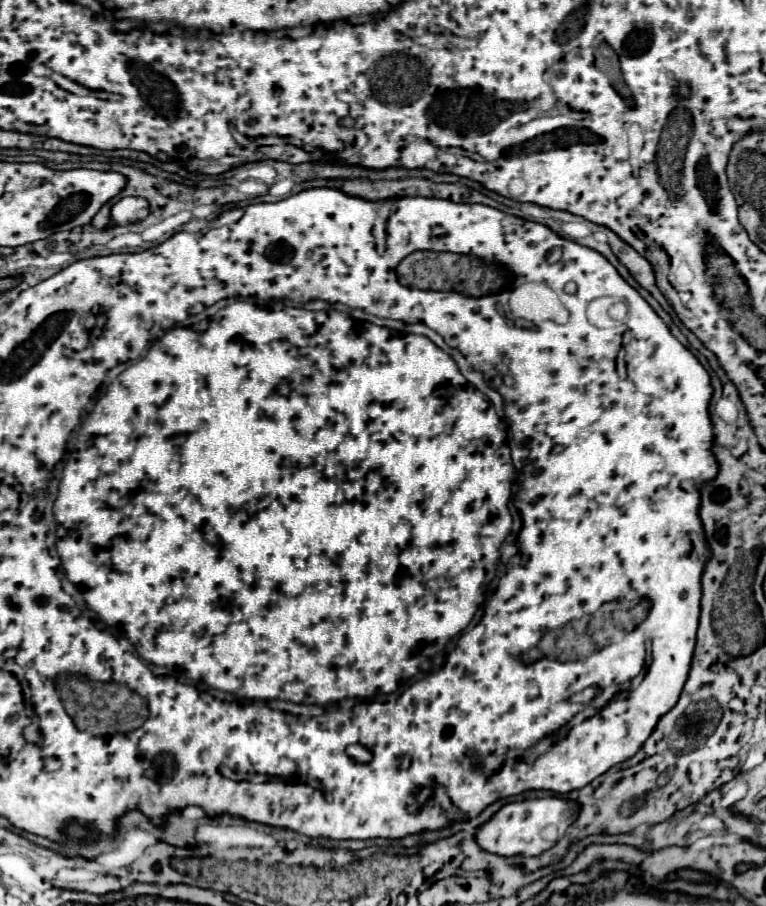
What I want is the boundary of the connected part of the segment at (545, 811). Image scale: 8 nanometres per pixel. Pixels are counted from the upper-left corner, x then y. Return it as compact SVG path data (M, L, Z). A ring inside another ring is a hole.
M546 797L546 799L528 799L528 801L516 801L504 805L484 827L478 829L476 841L480 843L482 849L504 855L504 857L514 857L514 855L526 855L526 857L536 857L556 845L558 839L564 837L568 829L568 821L564 821L562 813L568 807L568 801L558 799L558 797Z

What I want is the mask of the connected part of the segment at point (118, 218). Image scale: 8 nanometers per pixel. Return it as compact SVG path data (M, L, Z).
M122 197L114 203L112 207L112 221L116 225L126 225L126 223L136 223L142 221L148 215L148 201L142 197Z

